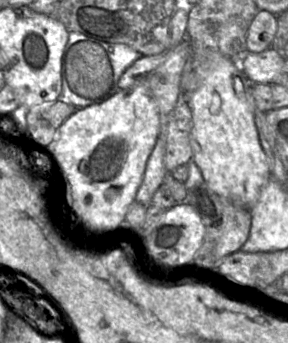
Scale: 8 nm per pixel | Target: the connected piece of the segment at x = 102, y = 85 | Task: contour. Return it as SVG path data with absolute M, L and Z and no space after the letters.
M70 31L62 56L62 91L58 99L75 108L107 100L118 92L118 82L122 74L141 57L142 54L125 44L107 43Z

